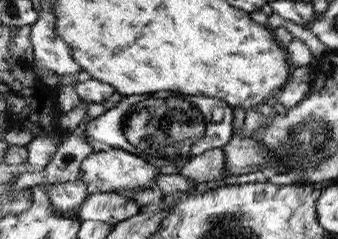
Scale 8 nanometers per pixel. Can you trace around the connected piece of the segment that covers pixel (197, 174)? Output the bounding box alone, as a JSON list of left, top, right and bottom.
[179,147,228,184]

